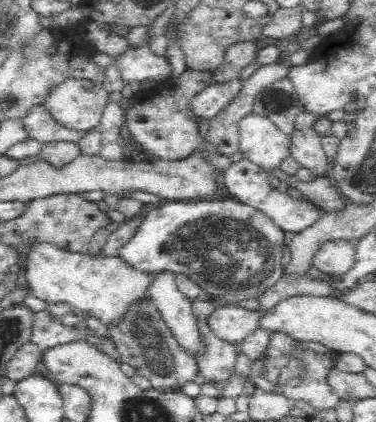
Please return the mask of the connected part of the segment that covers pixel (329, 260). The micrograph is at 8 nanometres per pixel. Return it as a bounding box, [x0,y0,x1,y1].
[312,240,356,275]

